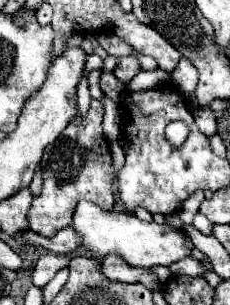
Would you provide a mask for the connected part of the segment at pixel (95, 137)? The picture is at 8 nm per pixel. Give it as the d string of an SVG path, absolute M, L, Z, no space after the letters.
M92 99L90 111L86 115L74 117L70 125L62 131L62 137L58 137L58 141L54 141L50 149L46 149L42 163L40 163L42 177L44 177L44 189L38 197L34 197L32 207L28 211L28 223L32 231L44 237L52 237L58 229L68 227L72 221L74 205L80 199L88 199L106 211L112 209L114 169L112 169L110 149L106 145L108 141L102 133L102 115L104 115L102 103Z

